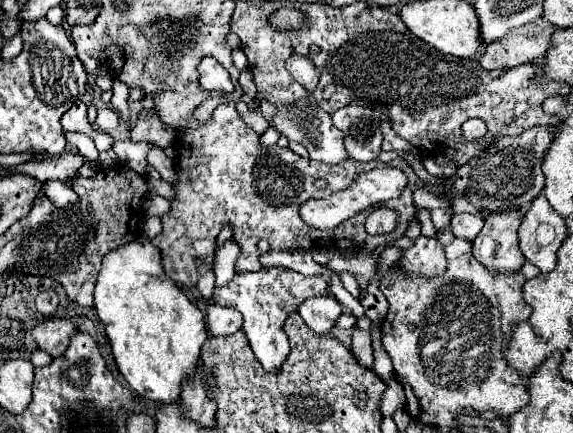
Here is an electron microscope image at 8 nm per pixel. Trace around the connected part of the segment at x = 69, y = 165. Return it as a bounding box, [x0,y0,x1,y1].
[18,152,88,182]

